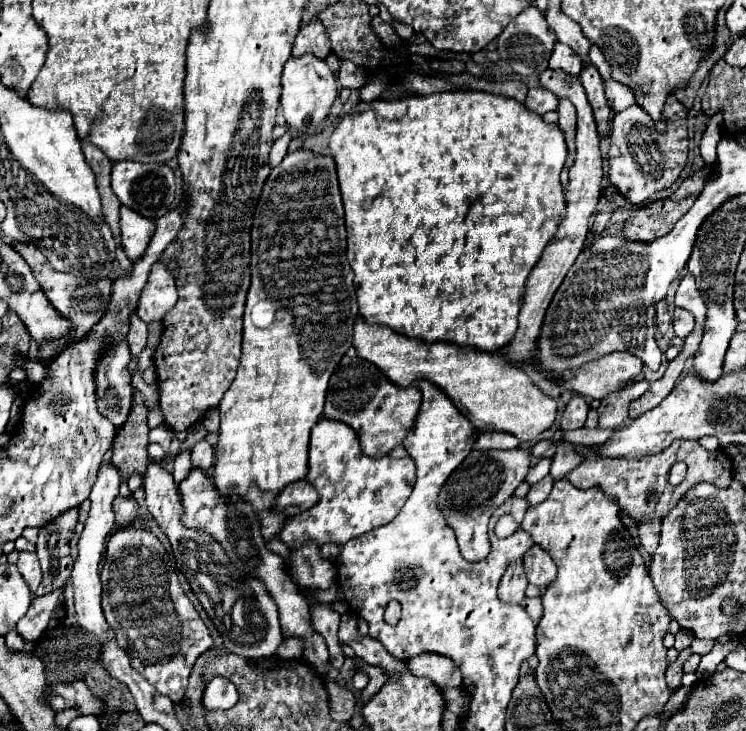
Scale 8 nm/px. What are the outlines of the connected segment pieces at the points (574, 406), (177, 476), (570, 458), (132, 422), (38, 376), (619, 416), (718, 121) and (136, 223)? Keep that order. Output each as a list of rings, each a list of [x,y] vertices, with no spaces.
[[[575,395],[575,397],[569,401],[567,409],[563,411],[563,417],[561,417],[561,429],[563,429],[563,431],[581,429],[581,427],[585,425],[587,413],[589,413],[587,401],[585,401],[581,395]]]
[[[181,451],[177,457],[175,457],[175,463],[173,463],[173,479],[175,479],[175,485],[179,487],[179,483],[183,479],[187,479],[191,473],[191,459],[189,459],[189,451]]]
[[[561,441],[557,445],[555,457],[553,457],[553,465],[551,465],[551,477],[553,479],[561,479],[565,473],[569,473],[573,467],[577,467],[577,463],[581,463],[583,455],[575,451],[575,447],[567,441]]]
[[[135,391],[133,409],[129,413],[129,419],[117,431],[117,437],[113,441],[111,461],[119,469],[123,481],[127,481],[131,475],[145,477],[145,471],[147,471],[147,465],[149,465],[147,413],[149,413],[149,409],[145,407],[143,395],[139,391]]]
[[[23,359],[23,361],[15,361],[13,363],[15,367],[21,367],[25,373],[27,373],[27,377],[31,379],[31,383],[41,383],[43,381],[43,377],[45,377],[45,373],[47,373],[47,367],[43,365],[43,363],[37,363],[37,361],[29,361],[29,359]]]
[[[641,381],[633,387],[627,387],[625,391],[607,395],[599,405],[599,427],[623,427],[627,419],[629,403],[639,399],[643,393],[647,393],[649,381]]]
[[[715,113],[715,117],[711,117],[709,125],[707,125],[707,131],[701,139],[701,157],[705,161],[705,171],[707,175],[711,175],[711,165],[717,161],[717,143],[721,139],[721,127],[723,127],[723,119],[721,119],[721,113]]]
[[[121,205],[121,247],[131,261],[137,261],[145,253],[153,231],[155,223],[151,219]]]

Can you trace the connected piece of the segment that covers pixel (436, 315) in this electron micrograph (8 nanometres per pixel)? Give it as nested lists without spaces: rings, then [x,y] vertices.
[[[445,91],[435,95],[411,95],[399,101],[358,102],[331,135],[331,153],[337,163],[339,187],[347,221],[347,259],[355,271],[355,289],[359,313],[367,323],[387,325],[399,335],[419,339],[423,343],[455,343],[477,351],[495,351],[511,341],[517,331],[517,315],[523,303],[525,279],[539,261],[545,245],[557,231],[565,215],[563,189],[559,173],[565,165],[567,145],[557,125],[545,123],[537,113],[527,111],[519,101],[491,95],[485,91]]]

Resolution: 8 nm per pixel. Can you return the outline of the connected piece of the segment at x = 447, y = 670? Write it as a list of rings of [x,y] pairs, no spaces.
[[[417,655],[407,661],[407,669],[417,675],[417,677],[427,677],[431,679],[437,687],[461,687],[461,671],[459,667],[451,661],[445,659],[443,655]]]

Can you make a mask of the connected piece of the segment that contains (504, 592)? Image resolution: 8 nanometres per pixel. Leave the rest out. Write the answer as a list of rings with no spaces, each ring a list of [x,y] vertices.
[[[513,561],[499,583],[499,599],[503,603],[521,603],[525,599],[525,587],[527,587],[527,577],[523,561]]]

